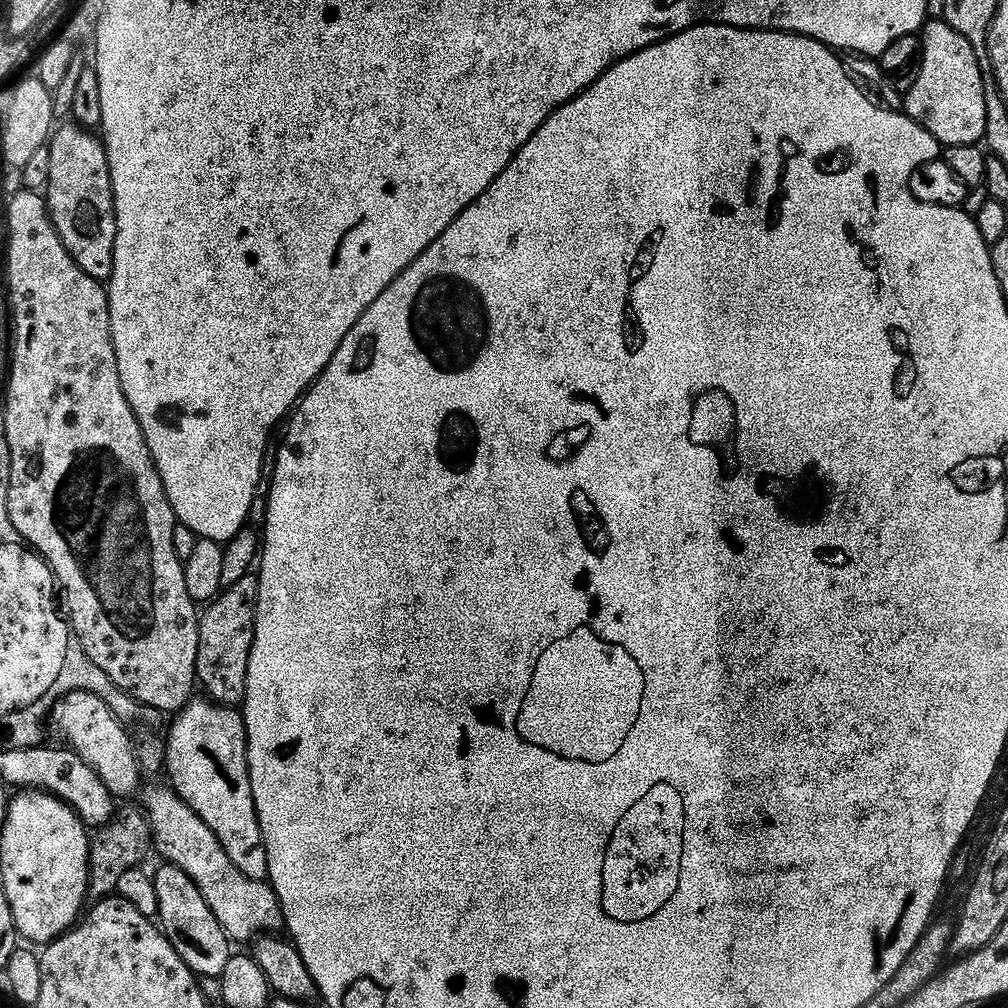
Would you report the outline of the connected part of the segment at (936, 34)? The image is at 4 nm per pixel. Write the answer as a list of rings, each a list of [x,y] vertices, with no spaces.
[[[943,18],[929,19],[922,29],[924,57],[918,82],[906,93],[916,123],[945,145],[979,145],[986,134],[985,76],[966,38]]]

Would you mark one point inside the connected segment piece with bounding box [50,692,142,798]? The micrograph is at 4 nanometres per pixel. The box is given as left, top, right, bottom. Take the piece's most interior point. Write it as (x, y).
(88, 726)

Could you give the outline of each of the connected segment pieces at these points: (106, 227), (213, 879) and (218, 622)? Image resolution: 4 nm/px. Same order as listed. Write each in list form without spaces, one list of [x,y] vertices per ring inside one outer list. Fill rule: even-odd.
[[[67,123],[61,125],[51,137],[47,148],[50,152],[50,176],[46,187],[48,213],[52,215],[54,226],[66,246],[66,250],[78,262],[90,278],[106,282],[114,270],[114,242],[116,241],[116,207],[112,193],[112,179],[110,178],[110,162],[104,149],[101,137],[91,131]]]
[[[171,786],[164,788],[148,788],[141,794],[142,805],[148,825],[152,828],[152,843],[163,863],[172,864],[194,886],[198,886],[202,898],[206,898],[206,906],[214,910],[214,918],[218,918],[218,926],[226,930],[228,939],[255,941],[265,934],[276,934],[284,928],[284,911],[271,883],[262,880],[251,880],[234,862],[230,862],[230,854],[222,850],[222,842],[214,835],[214,830],[182,802],[182,798]]]
[[[249,574],[236,585],[223,589],[200,616],[196,679],[202,692],[204,688],[203,695],[215,703],[225,706],[243,705],[248,685],[248,663],[256,633],[256,599],[259,596],[259,579]]]

